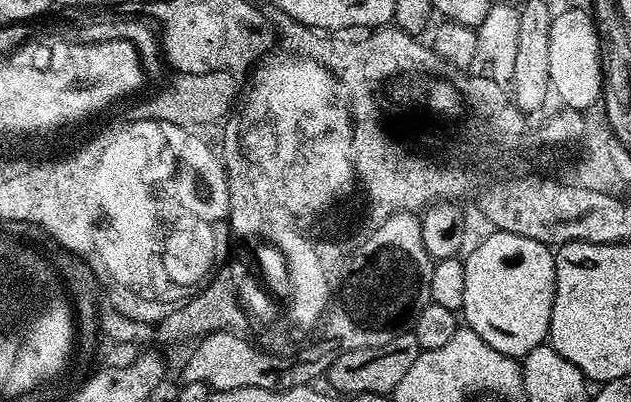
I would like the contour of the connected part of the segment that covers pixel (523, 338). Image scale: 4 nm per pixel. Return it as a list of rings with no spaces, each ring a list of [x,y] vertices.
[[[492,230],[490,234],[491,235],[485,236],[484,239],[481,240],[480,243],[468,253],[468,255],[465,255],[465,258],[463,259],[463,268],[465,269],[465,301],[461,308],[461,319],[466,326],[473,329],[473,333],[477,333],[477,337],[481,337],[481,341],[485,341],[485,345],[493,345],[493,349],[497,349],[497,353],[505,353],[512,357],[522,357],[528,355],[533,348],[540,346],[540,344],[548,338],[551,329],[551,314],[553,313],[553,301],[555,300],[555,256],[552,248],[548,246],[548,244],[542,243],[541,241],[533,241],[533,237],[517,237],[517,233],[505,233],[504,231],[496,230]]]

